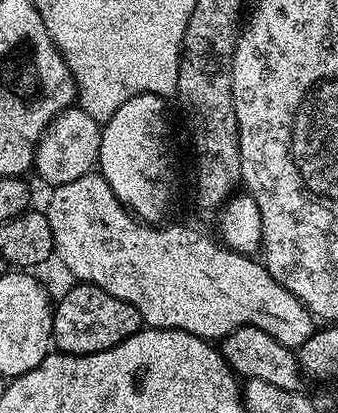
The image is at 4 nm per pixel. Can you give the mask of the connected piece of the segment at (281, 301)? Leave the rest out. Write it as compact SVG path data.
M101 173L55 185L51 193L44 212L52 227L57 260L62 260L75 282L95 285L124 303L132 303L149 328L179 329L203 339L221 339L233 329L251 325L293 350L313 335L314 314L272 279L261 260L235 253L186 225L155 227L139 221L112 195L112 187Z

